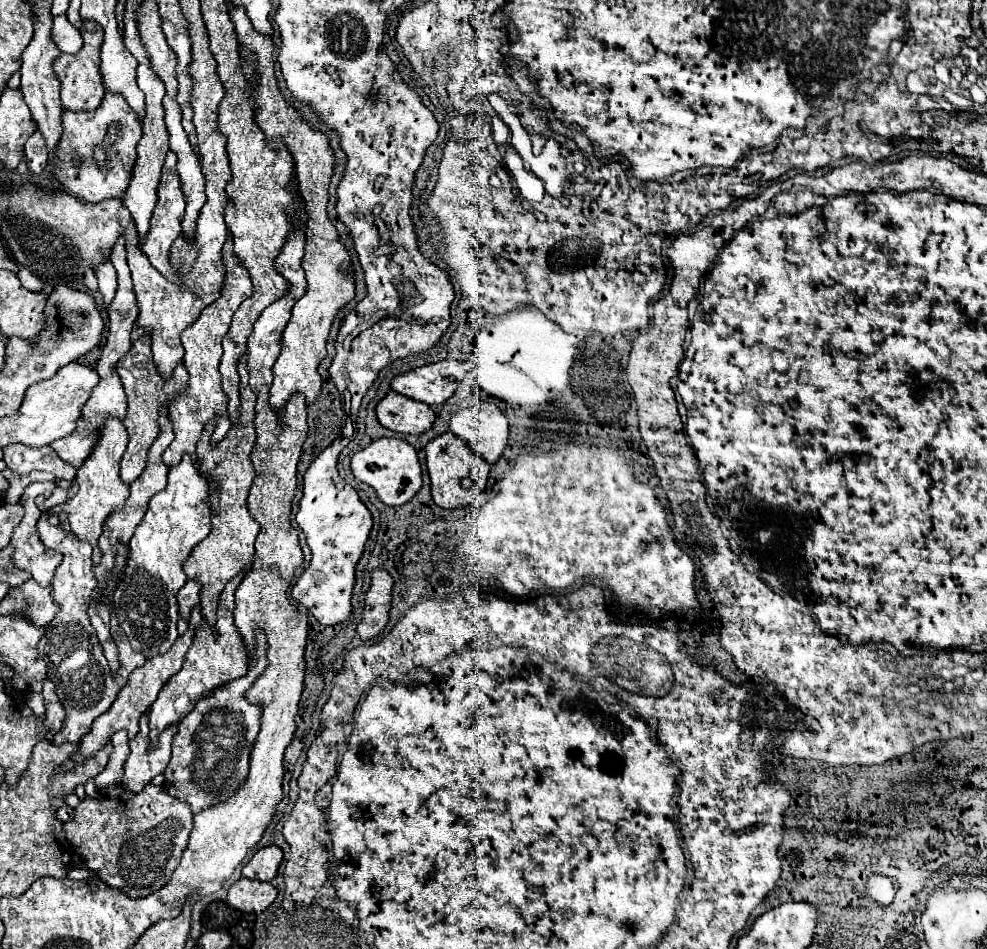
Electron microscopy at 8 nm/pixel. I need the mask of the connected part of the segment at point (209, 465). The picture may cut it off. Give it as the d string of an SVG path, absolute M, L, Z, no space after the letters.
M241 356L239 360L239 392L241 392L241 408L239 408L239 422L233 426L227 436L223 438L217 448L209 446L209 432L201 436L197 444L197 458L199 458L199 472L209 474L213 478L215 492L209 492L209 504L213 504L213 516L211 516L211 532L207 534L205 540L201 540L189 558L185 560L185 574L189 580L197 580L201 584L201 612L203 618L209 622L209 626L215 626L215 610L217 610L217 600L225 584L235 578L241 572L251 570L253 566L253 542L259 532L259 524L251 518L247 512L247 490L255 478L253 464L249 460L249 454L255 444L255 428L253 428L253 418L255 418L255 394L251 392L247 380L247 370L245 370L245 360L247 356Z

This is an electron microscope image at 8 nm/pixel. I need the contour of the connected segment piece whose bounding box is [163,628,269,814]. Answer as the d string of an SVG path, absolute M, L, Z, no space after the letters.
M261 628L255 630L255 652L249 662L245 676L223 684L211 696L205 696L197 702L197 708L181 720L179 730L173 738L171 762L165 768L163 788L177 800L187 802L191 812L197 814L209 806L221 804L245 784L249 774L249 758L261 728L261 706L251 704L245 698L245 692L251 688L267 668L267 638Z

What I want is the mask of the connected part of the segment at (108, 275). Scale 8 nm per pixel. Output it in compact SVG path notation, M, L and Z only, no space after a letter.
M103 258L101 264L97 264L95 268L95 278L99 282L99 292L103 294L104 306L108 308L111 300L115 296L115 284L117 284L117 278L115 278L115 268L111 266L111 260L109 258Z

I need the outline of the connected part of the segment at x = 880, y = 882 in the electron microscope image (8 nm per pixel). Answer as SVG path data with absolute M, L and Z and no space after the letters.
M871 876L867 880L867 886L865 886L865 896L873 902L877 902L879 906L889 906L893 902L893 896L895 896L895 884L891 882L891 878L887 876Z

